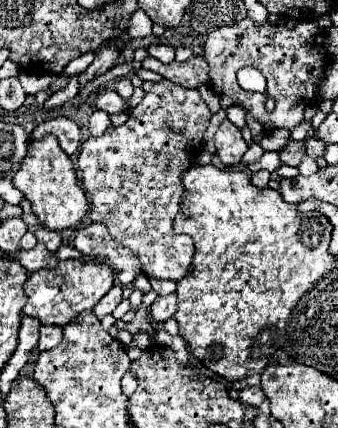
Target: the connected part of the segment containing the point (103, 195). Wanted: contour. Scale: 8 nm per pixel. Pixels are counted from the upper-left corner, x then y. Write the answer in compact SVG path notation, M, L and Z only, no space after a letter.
M165 78L159 82L143 82L141 88L145 90L145 96L129 110L129 120L117 128L109 126L99 138L89 136L83 142L77 164L83 188L91 200L91 222L105 224L117 242L131 248L139 256L147 276L181 280L187 274L195 252L193 240L189 236L175 234L173 230L173 220L179 214L179 202L183 196L181 174L193 166L195 156L201 152L203 132L209 126L211 112L197 90L171 84Z

